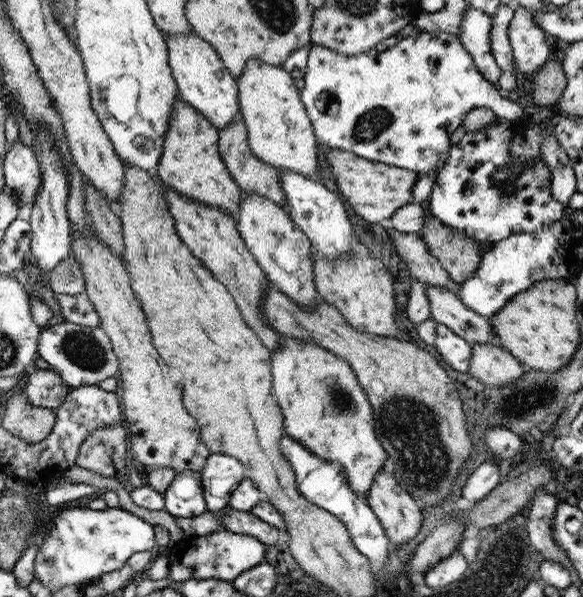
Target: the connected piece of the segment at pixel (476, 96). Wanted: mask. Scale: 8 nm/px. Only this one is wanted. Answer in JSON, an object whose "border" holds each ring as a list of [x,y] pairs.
{"border":[[[421,31],[401,38],[385,51],[378,52],[373,47],[367,52],[350,56],[312,45],[304,81],[305,86],[300,91],[301,101],[320,145],[349,151],[363,159],[408,169],[419,175],[427,175],[443,167],[449,156],[451,135],[473,108],[488,107],[498,120],[510,123],[524,116],[521,105],[511,103],[508,96],[476,69],[475,61],[461,39],[447,32]]]}

